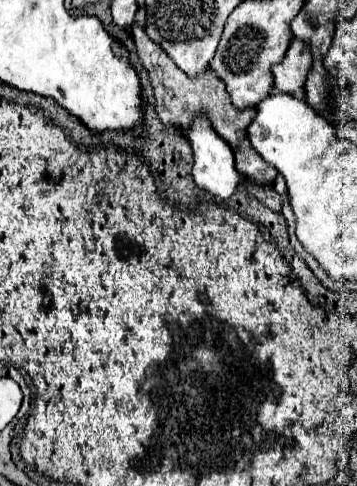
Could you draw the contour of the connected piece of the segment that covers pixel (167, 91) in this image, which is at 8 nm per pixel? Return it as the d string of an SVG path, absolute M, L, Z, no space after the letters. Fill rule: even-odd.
M132 26L130 34L132 34L132 40L136 42L138 58L140 58L142 66L146 68L150 82L154 86L158 118L166 126L178 126L178 128L186 130L186 126L194 120L194 116L198 116L200 112L206 112L210 122L214 124L214 130L234 150L236 170L258 184L272 184L278 170L274 170L274 166L268 166L266 162L262 162L260 154L250 146L250 140L248 140L248 126L252 124L252 120L256 116L256 108L246 108L246 110L234 108L234 104L230 102L230 96L226 94L224 82L212 70L206 70L204 74L198 74L198 76L186 76L182 70L174 68L170 58L166 58L166 54L162 54L162 50L150 38L146 38L146 32L140 26Z

